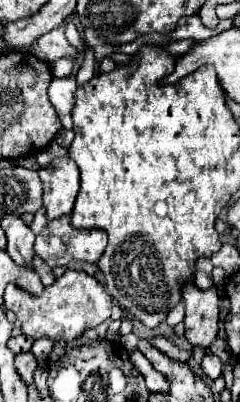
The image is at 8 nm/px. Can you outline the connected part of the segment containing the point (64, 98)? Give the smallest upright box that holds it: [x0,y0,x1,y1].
[48,74,76,130]

